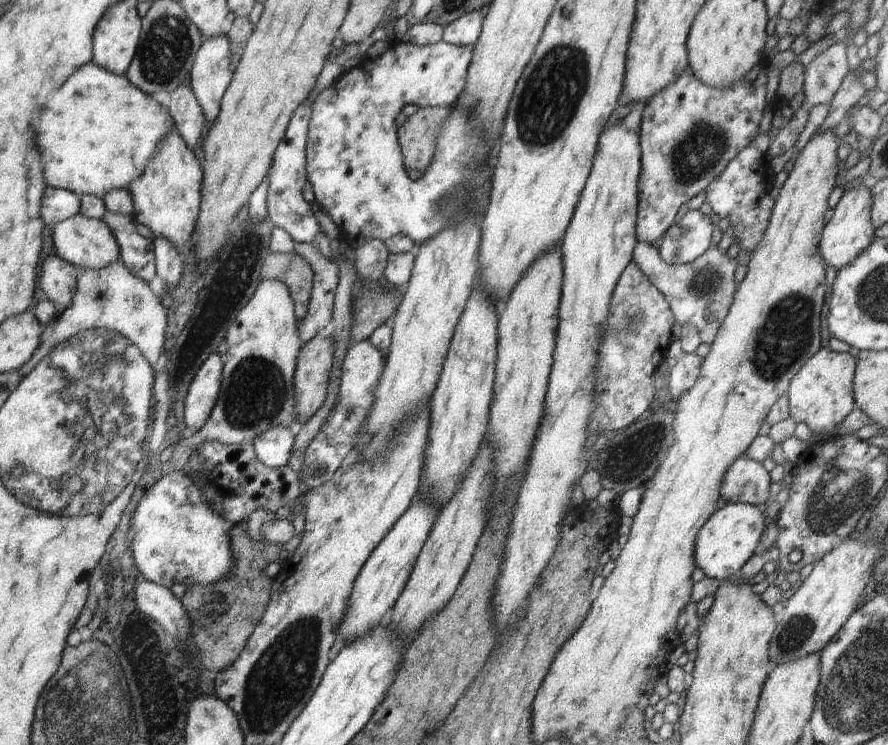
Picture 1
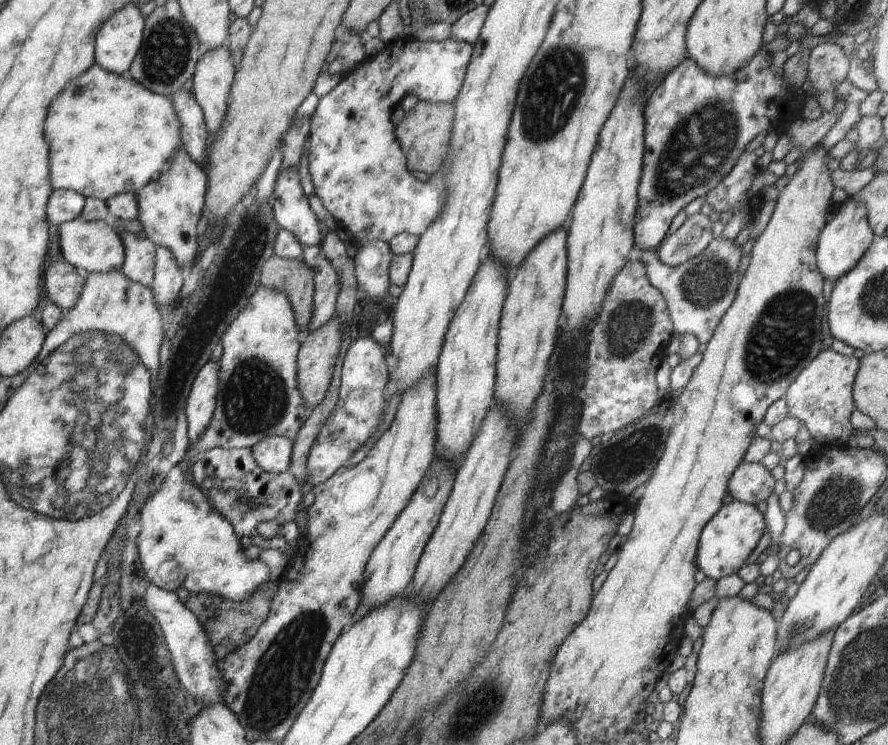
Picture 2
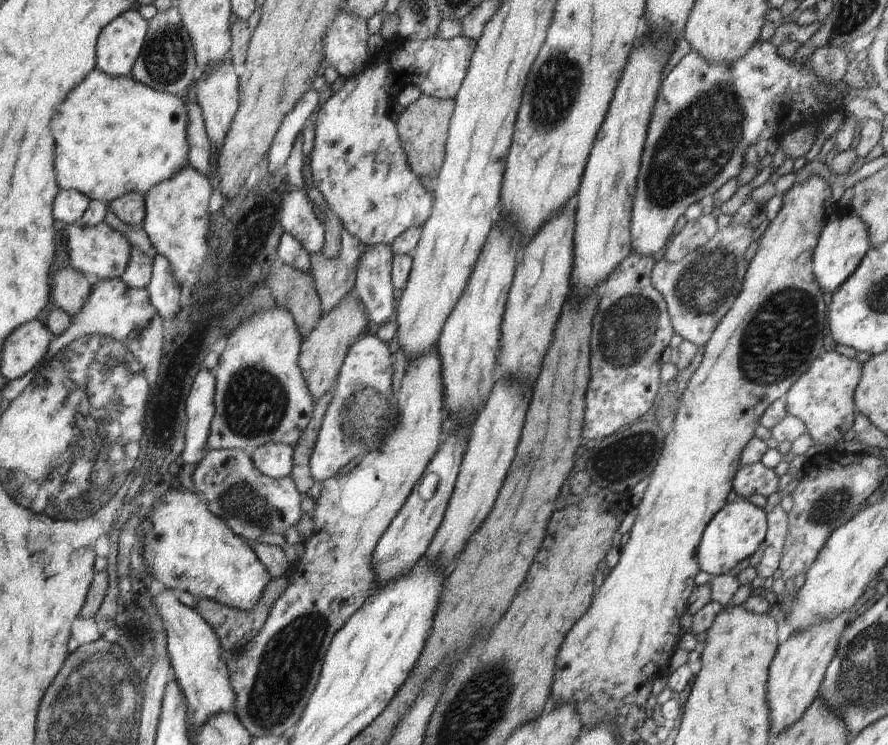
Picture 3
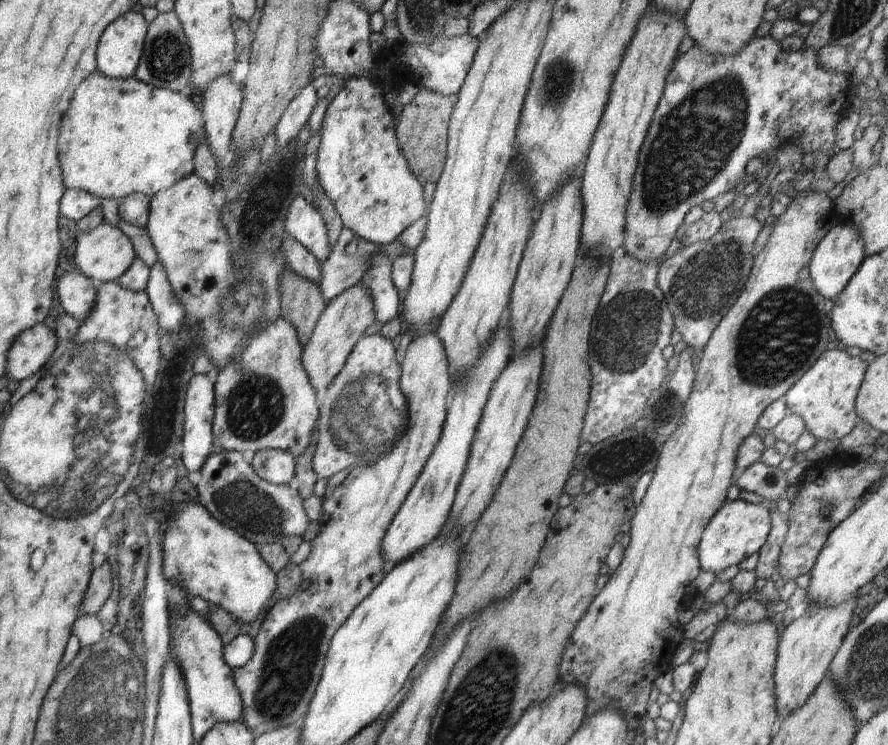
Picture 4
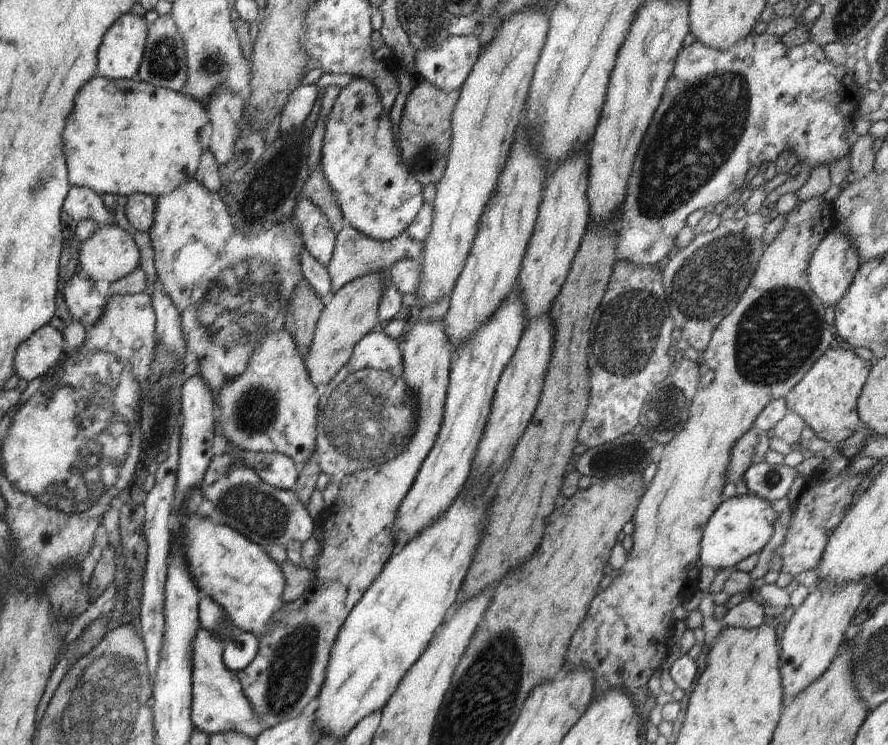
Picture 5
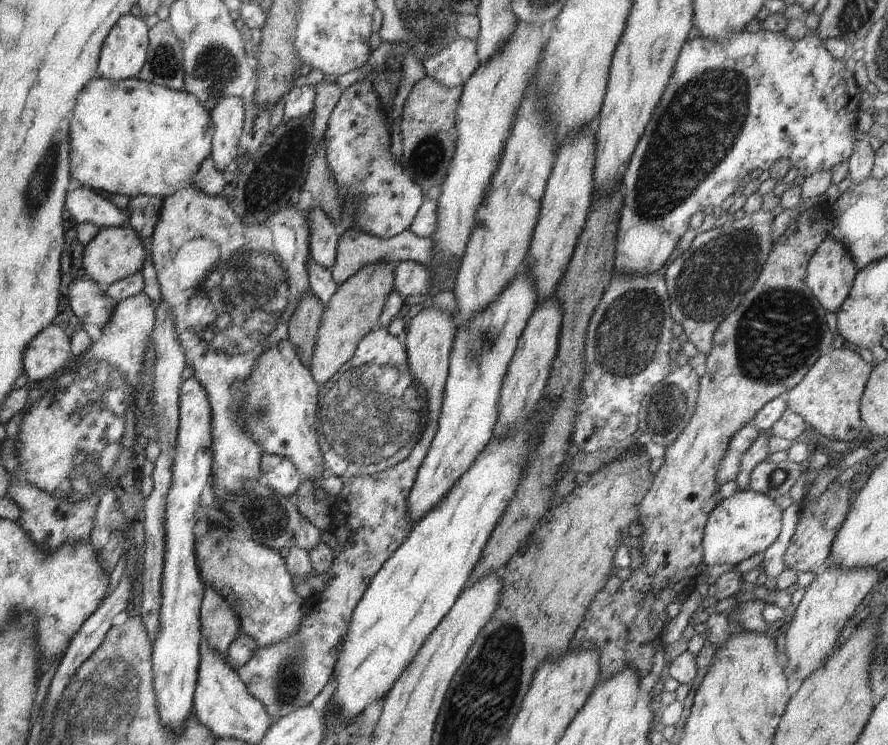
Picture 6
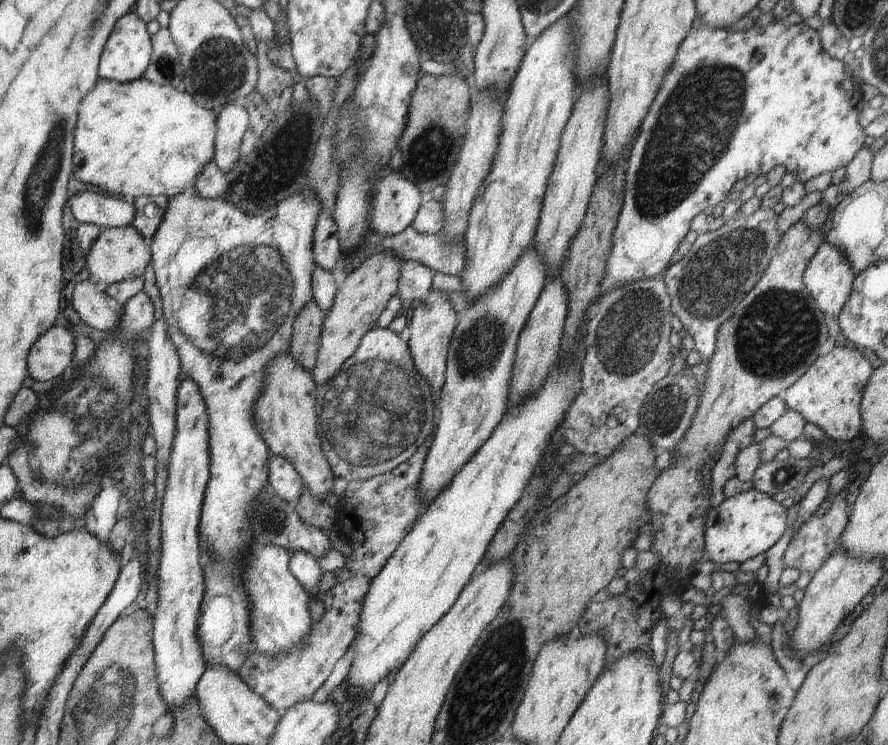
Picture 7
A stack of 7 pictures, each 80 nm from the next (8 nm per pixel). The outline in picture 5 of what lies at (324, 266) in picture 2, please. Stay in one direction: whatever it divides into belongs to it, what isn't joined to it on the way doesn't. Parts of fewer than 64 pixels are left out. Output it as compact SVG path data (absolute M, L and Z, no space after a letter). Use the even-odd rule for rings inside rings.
M344 218L342 229L336 235L336 247L332 260L326 270L330 276L330 284L332 284L332 293L337 292L352 282L354 278L359 278L362 274L370 274L373 271L381 271L390 269L391 266L400 260L408 259L414 261L422 260L422 248L424 244L418 240L412 240L406 232L390 241L378 241L368 238L350 226L350 222Z

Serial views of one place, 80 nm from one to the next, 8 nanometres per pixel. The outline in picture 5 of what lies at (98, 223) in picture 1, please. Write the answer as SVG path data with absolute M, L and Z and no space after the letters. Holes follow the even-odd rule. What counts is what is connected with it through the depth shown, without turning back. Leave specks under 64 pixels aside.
M116 224L101 226L90 238L81 241L79 246L79 263L83 275L95 283L106 280L112 284L120 280L138 267L139 260L140 253L133 236Z

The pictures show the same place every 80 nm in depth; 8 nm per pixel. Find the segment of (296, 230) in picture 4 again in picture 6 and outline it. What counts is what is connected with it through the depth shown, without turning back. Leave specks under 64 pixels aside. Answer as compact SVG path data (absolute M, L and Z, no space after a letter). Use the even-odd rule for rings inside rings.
M319 207L310 209L310 255L317 264L329 271L334 267L341 230Z

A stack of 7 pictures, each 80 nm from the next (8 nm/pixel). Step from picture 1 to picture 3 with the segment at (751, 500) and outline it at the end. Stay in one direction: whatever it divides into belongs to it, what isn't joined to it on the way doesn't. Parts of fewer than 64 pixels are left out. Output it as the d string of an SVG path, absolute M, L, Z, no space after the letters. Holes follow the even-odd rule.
M763 463L740 466L732 479L732 488L739 498L750 498L754 494L770 496L778 490L779 476L774 469L769 469Z

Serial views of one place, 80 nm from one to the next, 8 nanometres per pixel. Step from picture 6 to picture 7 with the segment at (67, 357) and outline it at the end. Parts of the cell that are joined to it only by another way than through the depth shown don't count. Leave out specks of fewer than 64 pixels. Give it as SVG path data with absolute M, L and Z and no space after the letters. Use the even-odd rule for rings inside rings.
M53 325L38 338L27 358L28 375L36 381L48 381L73 365L75 340L62 326Z

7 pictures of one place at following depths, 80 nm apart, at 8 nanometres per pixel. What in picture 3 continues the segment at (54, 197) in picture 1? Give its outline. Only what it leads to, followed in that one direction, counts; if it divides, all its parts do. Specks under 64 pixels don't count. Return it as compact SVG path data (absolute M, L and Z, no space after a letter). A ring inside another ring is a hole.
M60 189L52 205L52 216L64 224L77 223L84 214L85 208L92 201L77 190Z

